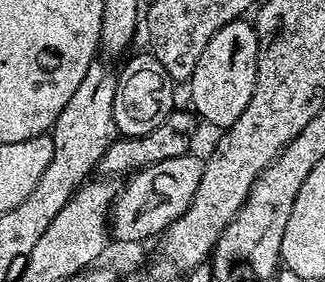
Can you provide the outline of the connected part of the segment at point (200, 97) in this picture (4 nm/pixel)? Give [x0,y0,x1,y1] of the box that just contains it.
[188,20,258,128]

